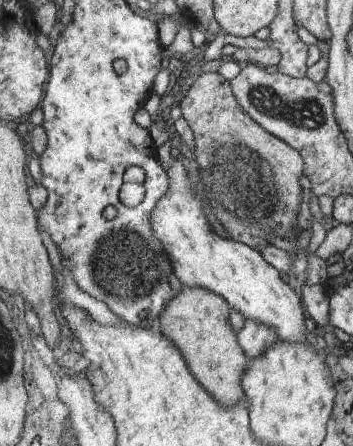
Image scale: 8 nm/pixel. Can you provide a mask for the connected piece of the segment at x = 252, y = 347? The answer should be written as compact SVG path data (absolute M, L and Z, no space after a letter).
M246 320L243 328L238 333L238 340L248 355L250 360L263 356L271 346L275 345L278 340L277 330L261 324L261 322L253 322Z

